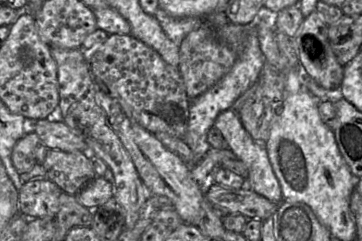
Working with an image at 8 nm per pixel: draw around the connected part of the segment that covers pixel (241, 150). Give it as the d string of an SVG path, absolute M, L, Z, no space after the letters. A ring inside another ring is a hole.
M232 109L221 112L214 126L221 131L225 146L247 167L246 185L276 204L282 202L281 187L270 163L266 143L254 140Z

